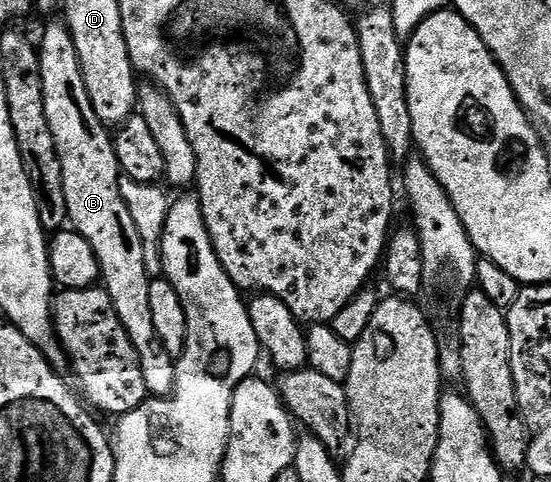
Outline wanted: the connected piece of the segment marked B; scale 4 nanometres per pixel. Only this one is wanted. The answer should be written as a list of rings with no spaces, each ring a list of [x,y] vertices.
[[[63,21],[52,23],[38,39],[40,68],[42,69],[42,97],[45,99],[46,120],[49,121],[50,132],[53,133],[54,145],[62,165],[62,183],[65,185],[67,222],[94,249],[94,257],[100,266],[100,279],[107,291],[110,301],[114,301],[114,313],[118,313],[118,321],[122,321],[122,329],[130,337],[134,349],[138,353],[138,361],[142,365],[142,378],[146,381],[149,396],[163,397],[172,394],[172,386],[176,384],[176,360],[166,353],[162,341],[158,341],[158,333],[154,330],[154,317],[150,314],[150,280],[146,273],[146,249],[142,249],[142,237],[138,237],[138,225],[134,225],[134,217],[130,217],[130,209],[126,209],[126,201],[122,201],[120,188],[120,166],[114,153],[113,136],[109,128],[94,113],[94,105],[90,105],[90,93],[86,93],[86,81],[82,77],[82,69],[78,61],[78,53],[74,49],[72,35],[68,25]]]

